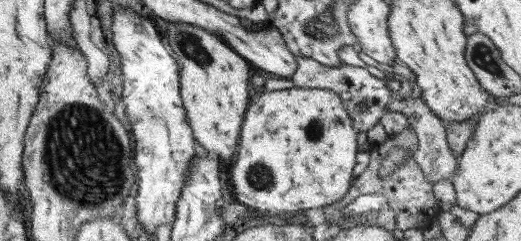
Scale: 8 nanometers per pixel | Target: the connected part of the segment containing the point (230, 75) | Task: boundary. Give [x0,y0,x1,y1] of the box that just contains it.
[160,20,252,161]

